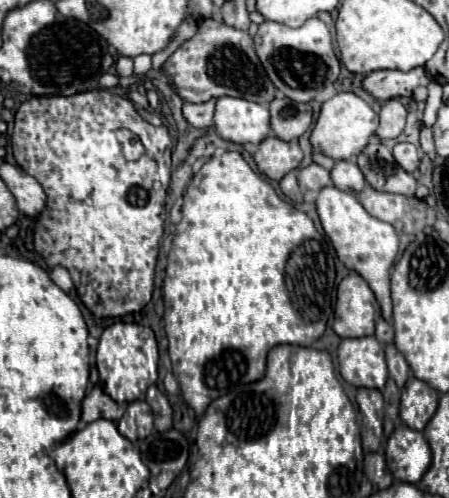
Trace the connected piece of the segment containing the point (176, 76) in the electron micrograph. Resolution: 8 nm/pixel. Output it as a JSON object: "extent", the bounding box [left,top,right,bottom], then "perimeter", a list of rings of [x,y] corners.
{"extent":[163,17,277,105],"perimeter":[[[217,17],[199,21],[197,33],[163,63],[163,73],[169,75],[175,93],[189,103],[205,103],[209,99],[229,95],[267,105],[275,99],[277,91],[255,55],[249,33],[233,29]]]}

